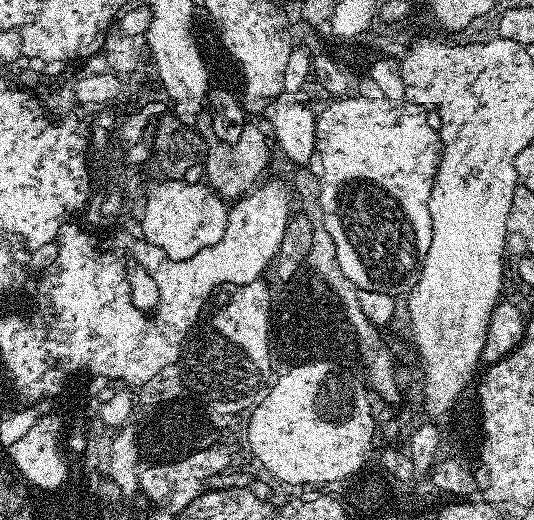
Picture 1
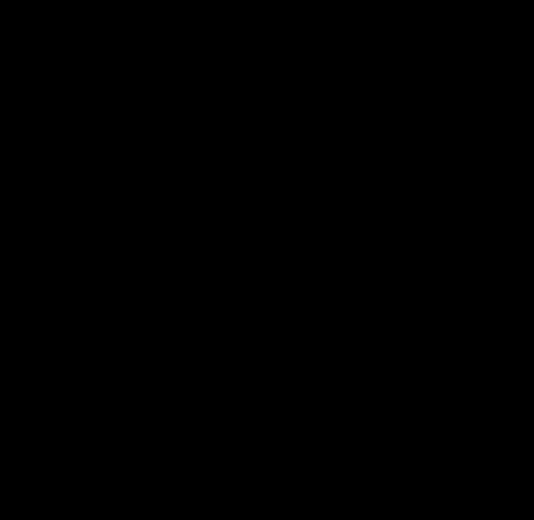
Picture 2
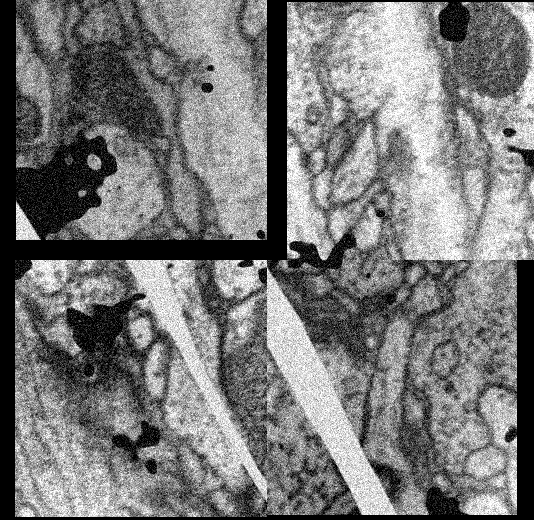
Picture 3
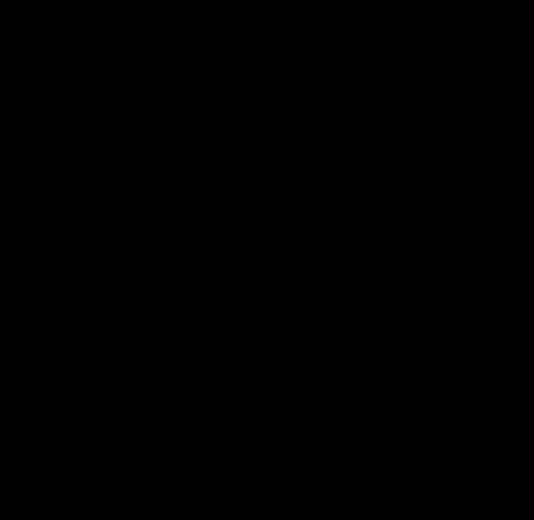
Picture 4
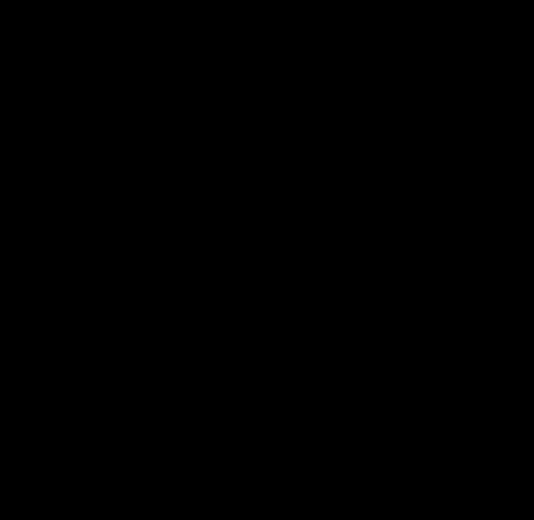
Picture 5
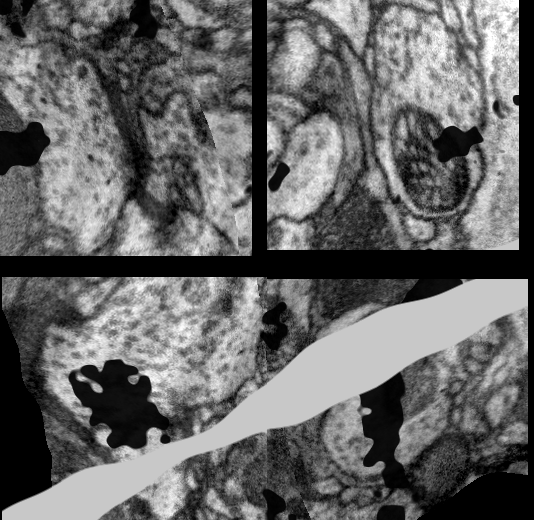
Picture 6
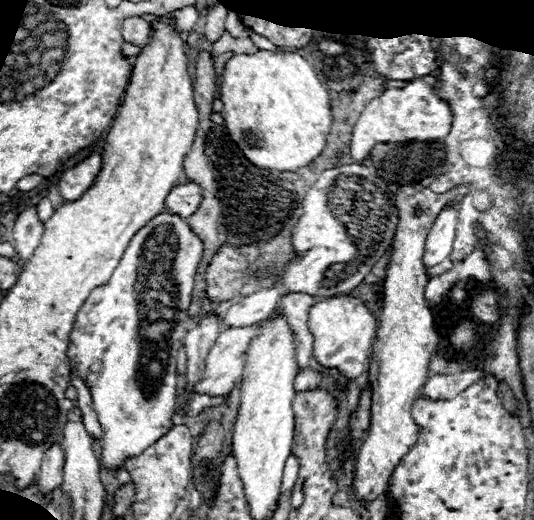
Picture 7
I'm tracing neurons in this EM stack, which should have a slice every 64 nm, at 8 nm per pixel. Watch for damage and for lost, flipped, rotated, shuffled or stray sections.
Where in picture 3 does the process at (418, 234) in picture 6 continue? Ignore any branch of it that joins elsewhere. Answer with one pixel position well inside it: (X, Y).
(162, 64)

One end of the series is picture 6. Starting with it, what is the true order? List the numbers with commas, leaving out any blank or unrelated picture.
6, 1, 7, 3

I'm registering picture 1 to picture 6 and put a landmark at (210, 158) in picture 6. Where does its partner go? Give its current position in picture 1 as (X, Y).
(159, 184)

